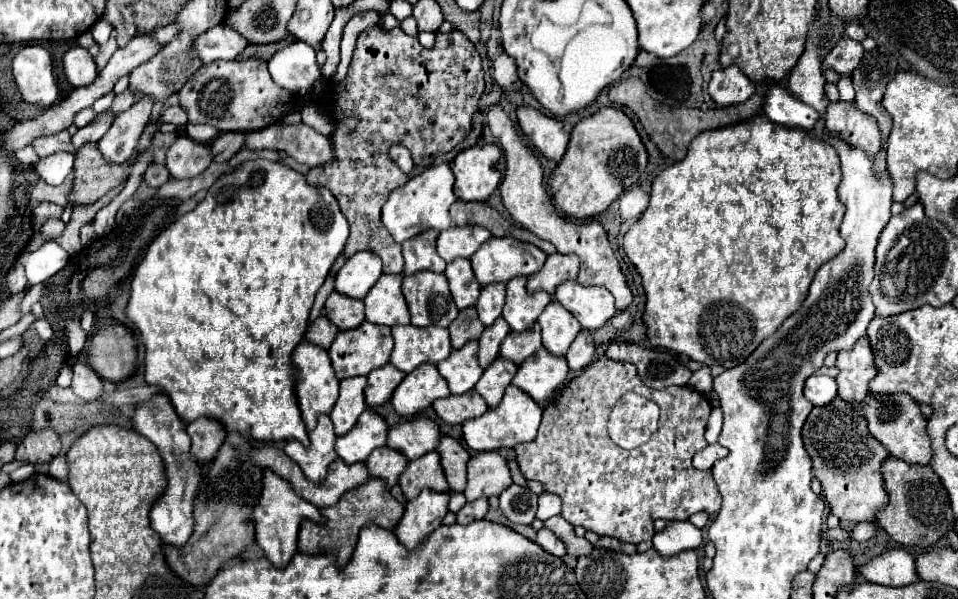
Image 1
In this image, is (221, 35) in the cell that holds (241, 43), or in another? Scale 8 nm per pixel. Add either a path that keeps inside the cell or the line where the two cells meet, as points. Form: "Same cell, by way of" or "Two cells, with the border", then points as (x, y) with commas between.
Same cell, by way of (230, 41)

